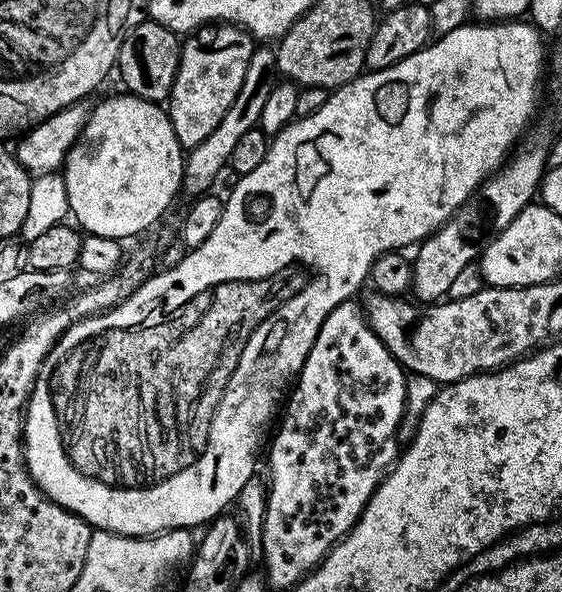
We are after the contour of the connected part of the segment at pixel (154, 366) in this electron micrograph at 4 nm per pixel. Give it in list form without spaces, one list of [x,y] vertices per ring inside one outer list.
[[[525,22],[463,23],[395,66],[387,66],[378,72],[366,71],[342,88],[332,89],[327,102],[323,102],[315,114],[292,120],[270,139],[267,158],[263,158],[251,174],[240,177],[236,181],[238,184],[230,190],[229,200],[227,196],[219,222],[215,230],[211,230],[207,242],[188,249],[177,266],[154,271],[123,303],[72,324],[47,354],[29,394],[29,403],[25,405],[25,467],[43,495],[83,518],[93,529],[120,536],[156,536],[158,532],[169,532],[172,528],[193,530],[196,524],[208,525],[222,515],[228,509],[225,507],[236,501],[247,481],[254,479],[257,451],[261,443],[262,448],[266,443],[267,433],[274,427],[275,417],[291,385],[301,375],[301,367],[327,314],[331,314],[335,306],[356,297],[353,295],[367,284],[373,264],[384,252],[405,250],[408,244],[420,245],[422,240],[457,215],[457,211],[505,163],[515,145],[526,135],[525,127],[537,112],[537,83],[543,80],[541,67],[545,64],[545,48],[541,45],[542,33],[532,23],[521,23]]]

